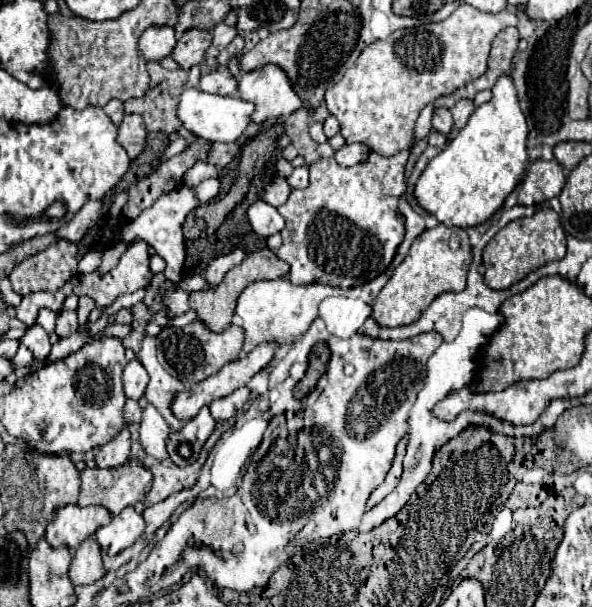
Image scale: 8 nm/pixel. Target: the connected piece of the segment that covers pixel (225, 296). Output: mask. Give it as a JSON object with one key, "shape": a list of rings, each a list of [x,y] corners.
{"shape":[[[269,248],[263,250],[255,250],[253,254],[249,254],[241,264],[237,264],[235,268],[231,268],[227,272],[227,276],[223,278],[223,282],[217,288],[211,290],[199,290],[199,292],[191,292],[189,296],[189,306],[191,310],[197,312],[197,318],[211,330],[211,332],[223,332],[229,324],[231,324],[231,316],[235,312],[235,302],[239,298],[239,294],[257,280],[275,280],[281,278],[289,272],[289,264],[279,260]]]}

